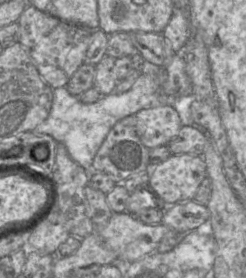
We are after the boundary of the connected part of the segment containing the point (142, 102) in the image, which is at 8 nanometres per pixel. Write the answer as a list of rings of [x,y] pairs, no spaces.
[[[149,66],[133,87],[125,93],[112,92],[95,103],[86,104],[69,93],[66,87],[53,89],[53,101],[48,117],[32,132],[47,134],[65,146],[69,156],[87,171],[92,171],[93,159],[113,126],[127,116],[134,116],[145,108],[174,105],[179,97],[162,93],[158,85],[159,66]]]

